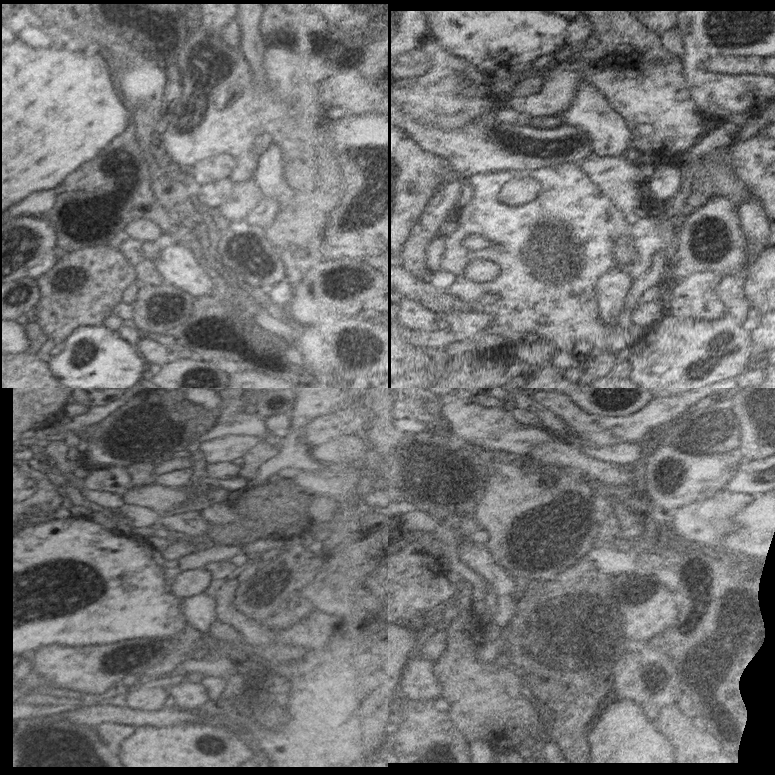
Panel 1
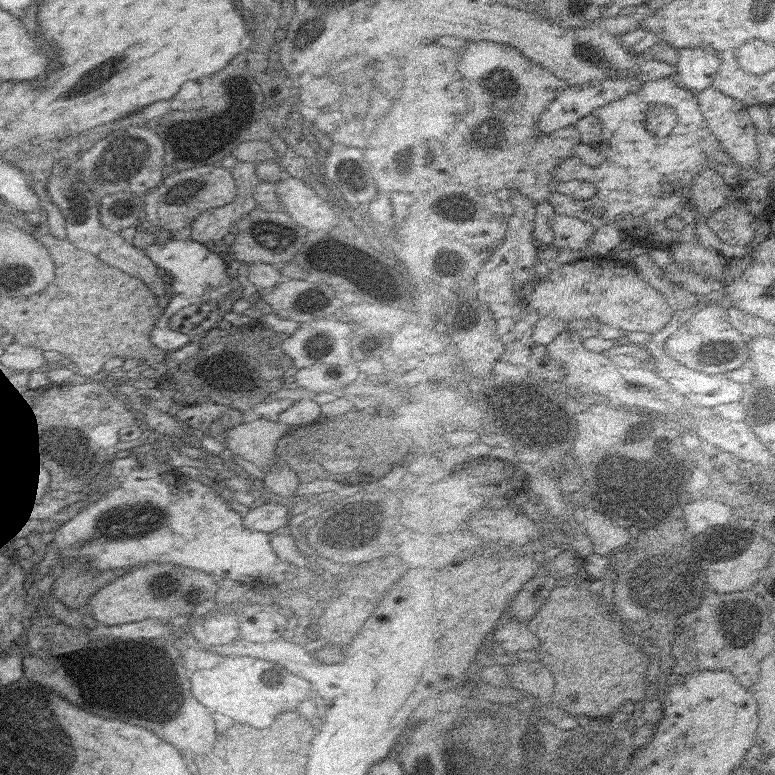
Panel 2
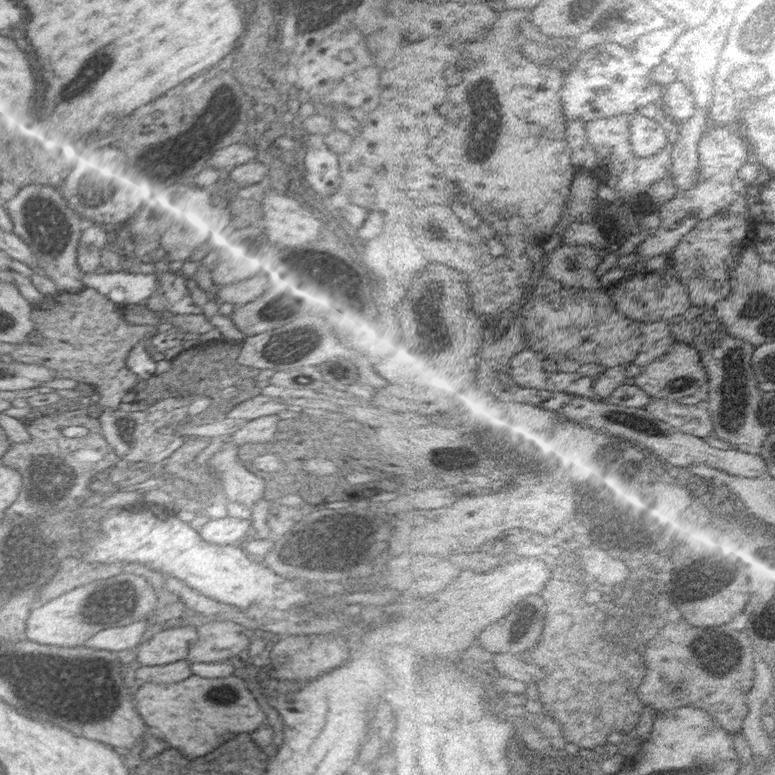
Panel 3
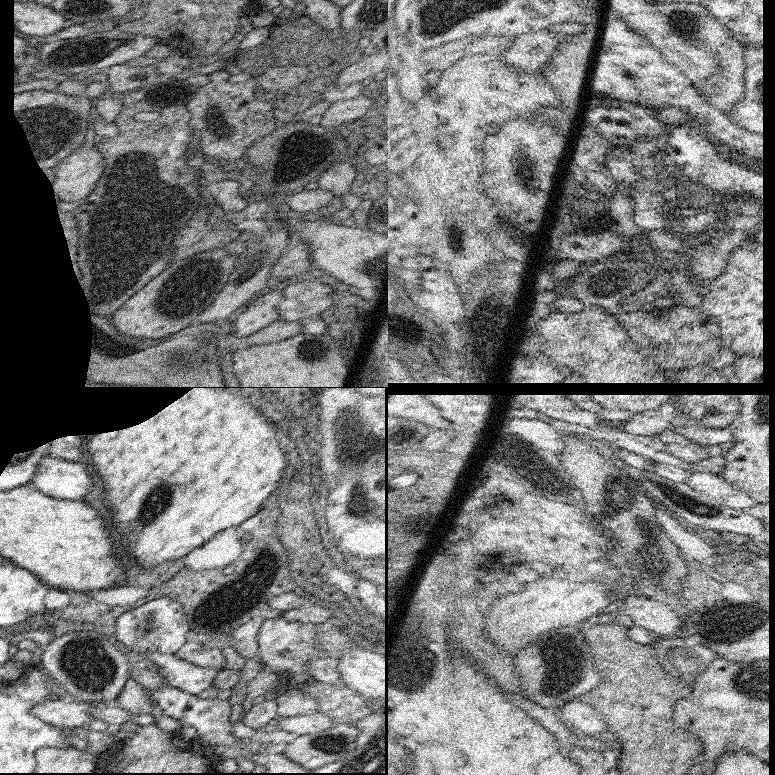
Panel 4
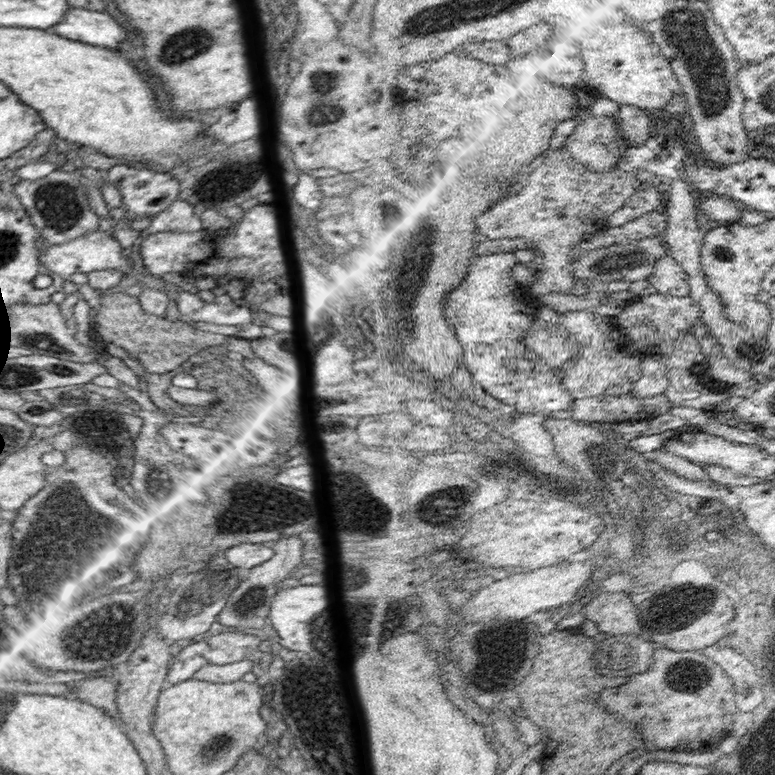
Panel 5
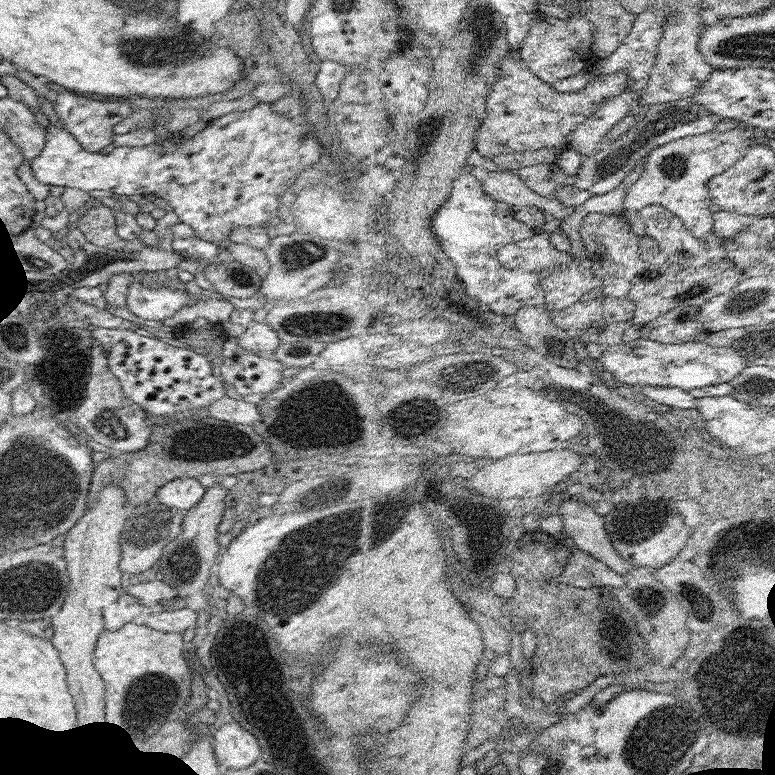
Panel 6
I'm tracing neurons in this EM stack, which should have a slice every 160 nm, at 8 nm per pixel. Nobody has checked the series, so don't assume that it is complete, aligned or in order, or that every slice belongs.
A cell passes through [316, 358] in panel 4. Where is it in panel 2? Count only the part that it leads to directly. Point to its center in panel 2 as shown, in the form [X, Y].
[254, 691]

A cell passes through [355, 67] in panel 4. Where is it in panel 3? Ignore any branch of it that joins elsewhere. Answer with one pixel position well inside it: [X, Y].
[260, 406]

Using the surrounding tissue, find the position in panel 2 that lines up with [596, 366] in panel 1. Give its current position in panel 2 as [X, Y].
[693, 297]

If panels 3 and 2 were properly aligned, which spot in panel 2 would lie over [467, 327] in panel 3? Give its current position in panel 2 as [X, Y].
[492, 288]

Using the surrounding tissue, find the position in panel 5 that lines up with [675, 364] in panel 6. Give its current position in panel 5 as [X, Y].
[728, 452]

